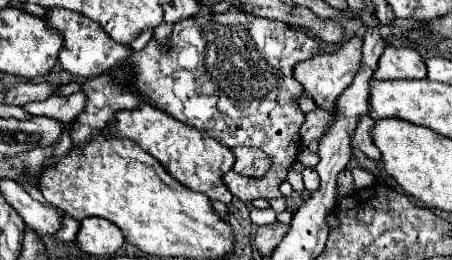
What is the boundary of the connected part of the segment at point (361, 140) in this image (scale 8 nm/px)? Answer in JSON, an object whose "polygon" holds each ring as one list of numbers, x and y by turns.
{"polygon":[[368,114,360,116,352,132,352,146,362,150,368,158,380,160,380,150,374,146,374,140,372,140,372,128,374,128,374,120]]}

